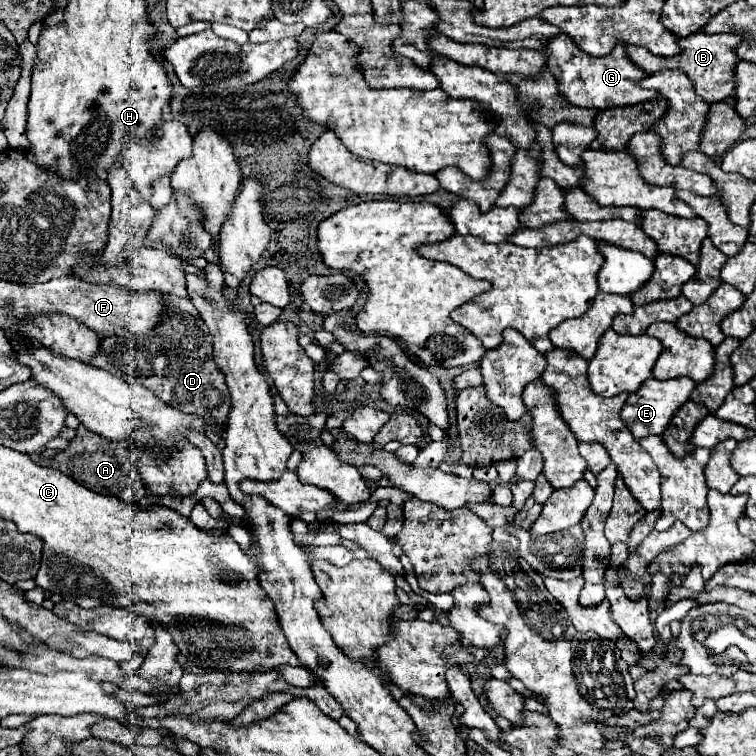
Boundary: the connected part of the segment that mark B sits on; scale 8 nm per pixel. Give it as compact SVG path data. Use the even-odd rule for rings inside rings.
M696 33L696 35L688 35L688 37L680 37L678 39L682 53L672 55L672 57L660 57L660 55L652 55L650 51L646 51L644 47L626 47L626 53L630 57L630 61L646 71L646 73L654 73L660 69L680 69L684 71L690 81L694 83L694 91L696 95L700 95L706 103L718 103L720 99L726 99L728 95L734 93L734 65L738 61L734 49L736 43L740 43L738 35L706 35L706 33Z

